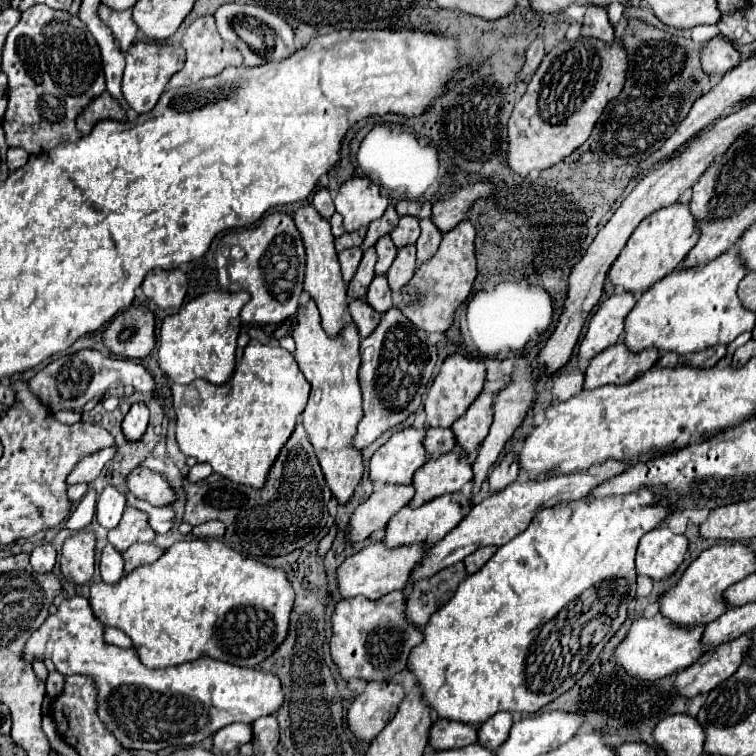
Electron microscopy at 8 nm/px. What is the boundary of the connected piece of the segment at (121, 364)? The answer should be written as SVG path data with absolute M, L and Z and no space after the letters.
M80 350L76 354L62 356L48 366L44 366L32 380L30 390L42 400L44 406L50 408L50 412L58 410L74 410L74 412L88 412L92 410L106 392L118 388L118 386L134 386L136 392L152 394L154 392L154 378L148 374L148 370L132 360L112 360L102 356L98 350Z

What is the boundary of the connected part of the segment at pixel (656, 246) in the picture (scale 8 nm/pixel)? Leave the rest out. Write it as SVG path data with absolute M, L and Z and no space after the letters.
M672 204L666 208L656 210L648 218L640 222L640 226L632 232L630 240L626 242L622 254L612 264L608 278L618 290L626 290L632 294L646 292L652 284L656 284L662 276L668 276L672 270L678 268L678 264L686 258L690 248L698 242L698 224L688 208L688 204Z

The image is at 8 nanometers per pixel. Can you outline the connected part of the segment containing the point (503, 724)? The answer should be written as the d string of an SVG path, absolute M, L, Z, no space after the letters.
M498 712L494 718L490 718L486 724L482 724L478 728L478 744L496 750L498 746L502 746L510 734L512 728L512 714L510 712Z

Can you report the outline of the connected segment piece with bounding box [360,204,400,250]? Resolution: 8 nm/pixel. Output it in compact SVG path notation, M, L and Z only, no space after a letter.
M390 204L390 206L386 208L384 216L382 216L382 218L378 218L378 220L374 220L374 222L368 226L368 234L366 234L364 242L360 244L360 248L362 248L362 250L372 248L372 246L378 242L378 238L382 238L382 236L390 234L390 232L398 226L398 220L400 220L400 218L398 218L398 214L396 214L394 206Z

